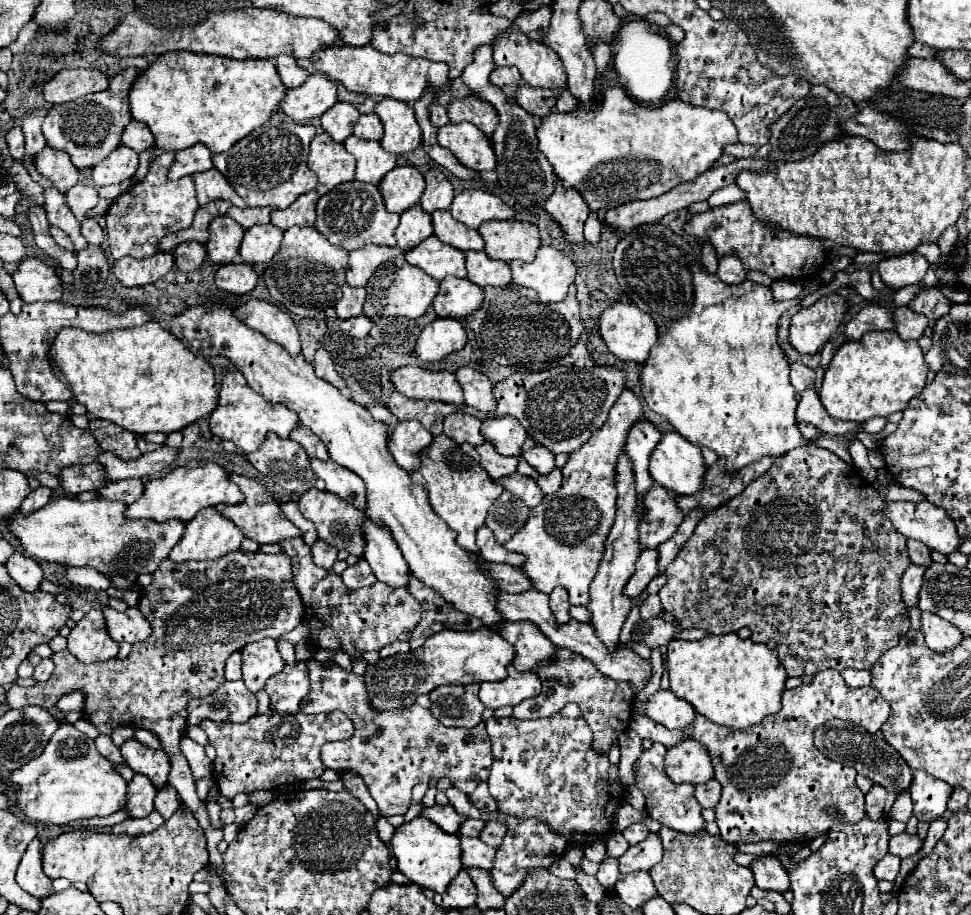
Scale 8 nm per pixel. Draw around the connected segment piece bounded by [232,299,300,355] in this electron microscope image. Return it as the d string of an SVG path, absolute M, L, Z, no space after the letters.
M250 299L248 303L234 307L232 311L240 323L262 333L266 339L282 345L290 355L300 355L296 323L280 307L266 303L262 299Z

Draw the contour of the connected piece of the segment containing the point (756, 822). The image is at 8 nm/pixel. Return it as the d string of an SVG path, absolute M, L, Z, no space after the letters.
M834 669L816 673L812 683L784 691L782 709L754 727L730 729L698 715L690 737L708 749L714 777L722 785L722 799L714 809L720 837L734 845L766 839L780 843L810 841L824 835L832 825L826 815L828 807L840 809L848 821L860 821L864 793L856 787L856 769L816 751L812 733L822 721L838 718L875 734L888 715L890 705L874 687L850 689Z

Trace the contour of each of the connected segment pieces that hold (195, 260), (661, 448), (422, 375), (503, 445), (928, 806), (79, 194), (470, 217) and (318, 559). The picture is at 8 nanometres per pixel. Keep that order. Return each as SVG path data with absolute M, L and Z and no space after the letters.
M186 241L186 243L178 245L172 251L172 255L174 255L174 263L180 271L196 271L206 259L206 249L202 243Z
M668 431L662 435L662 439L658 441L656 449L650 455L650 475L652 479L662 485L664 489L676 493L676 495L692 495L698 493L700 485L702 485L702 477L706 473L704 461L702 461L702 453L700 447L692 445L690 441L686 441L680 433L676 431Z
M400 367L392 373L392 383L398 393L410 399L432 399L452 403L460 409L466 407L462 387L450 371L426 371L422 367Z
M516 417L486 419L482 423L482 435L498 449L498 453L504 455L520 455L522 445L528 439L526 429L518 423Z
M914 773L910 793L916 817L920 821L932 821L934 817L942 817L946 811L952 787L946 785L946 781L930 777L928 773Z
M76 183L70 191L66 191L66 199L68 205L74 213L74 217L82 223L86 219L86 213L96 207L98 203L98 191L92 185L84 185L84 183Z
M466 189L456 195L450 213L456 221L474 229L478 229L484 221L514 217L514 209L510 205L506 205L500 197L480 189Z
M320 539L312 545L312 559L322 569L330 569L334 565L334 561L336 561L336 555L338 555L338 549L334 549L332 545L326 545Z

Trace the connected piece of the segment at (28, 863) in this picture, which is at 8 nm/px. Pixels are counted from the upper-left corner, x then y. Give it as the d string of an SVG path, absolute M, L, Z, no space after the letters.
M32 839L30 845L26 847L22 861L18 865L18 873L16 873L16 881L18 885L28 891L34 893L34 897L46 897L50 893L54 893L52 889L52 881L50 877L46 877L46 873L42 871L42 843L40 839Z

